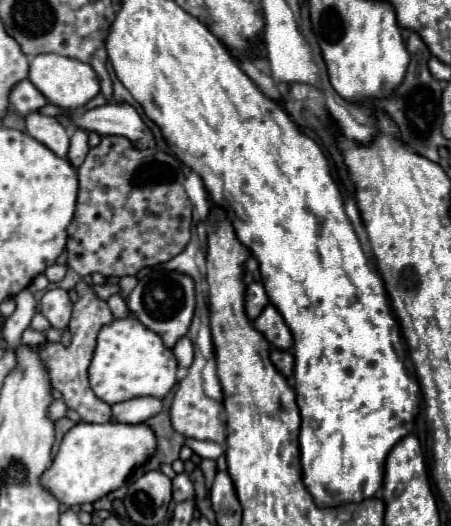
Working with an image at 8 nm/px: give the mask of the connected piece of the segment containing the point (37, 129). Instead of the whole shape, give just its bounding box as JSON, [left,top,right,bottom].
[26,111,70,157]

